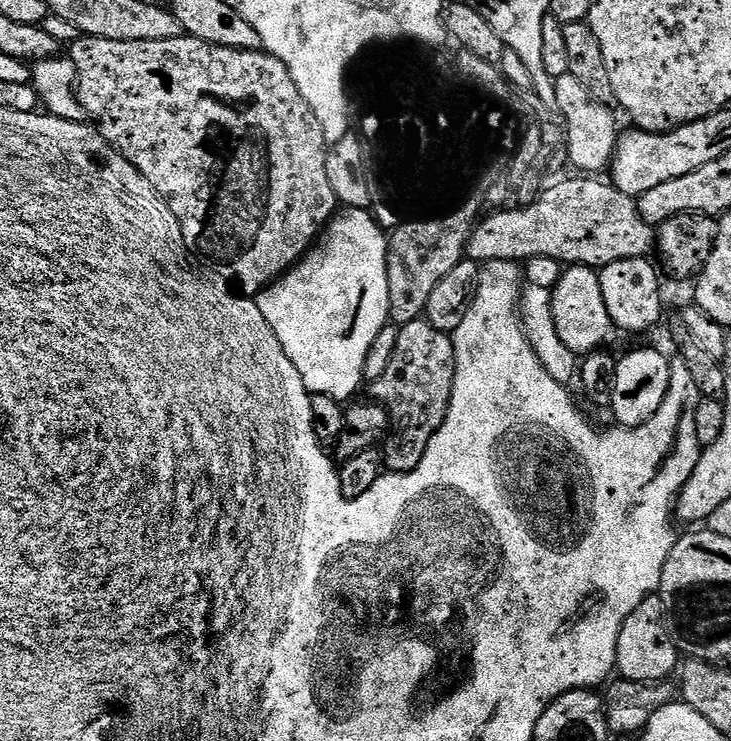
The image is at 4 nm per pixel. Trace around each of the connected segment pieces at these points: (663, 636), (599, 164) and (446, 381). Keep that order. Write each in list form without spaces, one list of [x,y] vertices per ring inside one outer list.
[[[659,594],[647,596],[638,610],[634,610],[634,614],[630,614],[626,622],[622,622],[622,630],[618,634],[615,671],[630,682],[658,684],[667,681],[668,675],[677,671],[681,660],[681,653],[668,630],[668,621],[664,619],[662,598]]]
[[[570,74],[556,80],[554,106],[564,118],[568,156],[578,168],[576,170],[584,174],[603,173],[600,171],[605,171],[611,165],[620,133],[619,127],[616,128],[614,112],[597,102],[582,82]]]
[[[426,319],[399,325],[394,358],[382,378],[371,381],[371,399],[388,409],[390,428],[382,444],[383,467],[388,472],[409,472],[422,462],[430,438],[442,426],[454,390],[456,359],[449,333],[434,330]]]

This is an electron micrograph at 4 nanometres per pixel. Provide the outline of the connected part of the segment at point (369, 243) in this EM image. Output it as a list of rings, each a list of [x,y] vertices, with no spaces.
[[[341,207],[312,247],[283,276],[273,280],[255,297],[262,318],[270,322],[270,330],[274,330],[278,342],[282,342],[286,358],[294,362],[294,370],[302,374],[302,382],[312,396],[326,394],[341,402],[351,401],[360,384],[365,383],[366,353],[370,351],[374,338],[378,338],[378,330],[389,323],[388,237],[385,229],[380,229],[379,222],[367,208]]]

